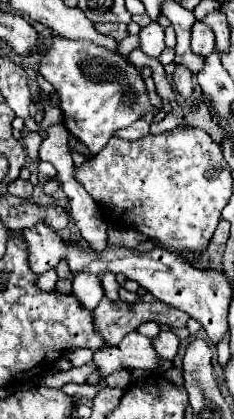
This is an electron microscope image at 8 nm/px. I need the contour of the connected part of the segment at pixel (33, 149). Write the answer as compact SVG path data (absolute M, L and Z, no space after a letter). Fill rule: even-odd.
M27 132L27 134L25 134L23 146L25 146L29 158L33 158L33 160L39 158L39 144L41 144L41 140L43 140L43 138L41 138L37 132Z

